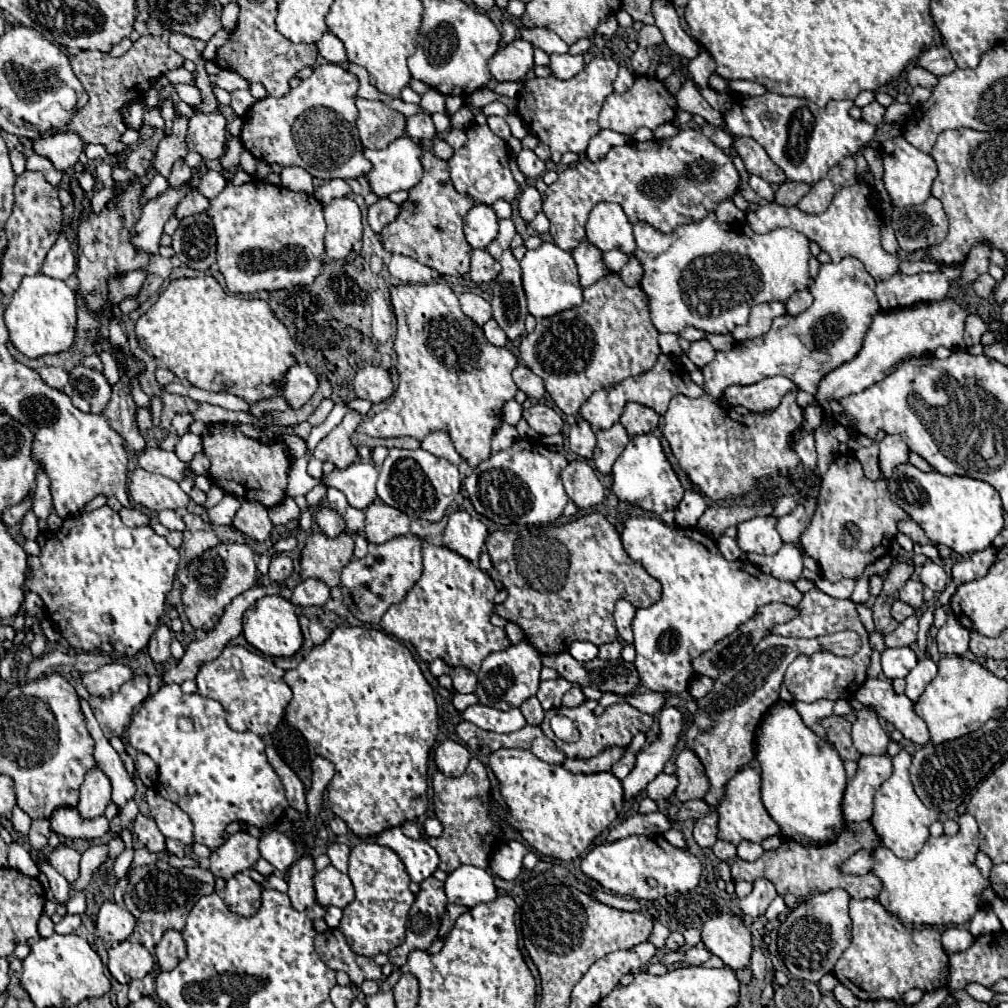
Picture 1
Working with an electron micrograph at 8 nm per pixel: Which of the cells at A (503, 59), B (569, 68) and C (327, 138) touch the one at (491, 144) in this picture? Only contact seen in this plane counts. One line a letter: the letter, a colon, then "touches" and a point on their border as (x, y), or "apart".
A: apart
B: apart
C: apart

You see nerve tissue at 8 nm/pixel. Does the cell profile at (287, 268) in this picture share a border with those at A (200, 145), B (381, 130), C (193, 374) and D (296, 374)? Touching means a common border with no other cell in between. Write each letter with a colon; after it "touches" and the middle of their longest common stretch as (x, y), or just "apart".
A: apart
B: apart
C: touches (237, 293)
D: apart

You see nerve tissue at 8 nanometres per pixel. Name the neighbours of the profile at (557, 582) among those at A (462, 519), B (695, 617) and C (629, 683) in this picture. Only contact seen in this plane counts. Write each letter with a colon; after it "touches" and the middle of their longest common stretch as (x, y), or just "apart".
A: touches (484, 541)
B: touches (644, 570)
C: touches (555, 652)

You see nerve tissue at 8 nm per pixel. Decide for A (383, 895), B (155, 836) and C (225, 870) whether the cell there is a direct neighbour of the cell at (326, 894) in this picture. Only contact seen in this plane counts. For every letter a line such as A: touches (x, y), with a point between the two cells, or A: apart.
A: touches (353, 891)
B: apart
C: apart

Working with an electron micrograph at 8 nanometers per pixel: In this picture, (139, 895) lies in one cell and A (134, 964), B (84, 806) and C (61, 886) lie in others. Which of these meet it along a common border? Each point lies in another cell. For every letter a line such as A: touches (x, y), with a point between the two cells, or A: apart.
A: touches (146, 947)
B: apart
C: apart

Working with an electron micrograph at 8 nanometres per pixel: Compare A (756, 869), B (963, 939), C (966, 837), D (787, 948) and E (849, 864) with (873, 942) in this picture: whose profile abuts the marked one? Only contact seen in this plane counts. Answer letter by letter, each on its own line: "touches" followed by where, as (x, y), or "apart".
A: touches (864, 898)
B: touches (942, 945)
C: touches (899, 918)
D: touches (850, 935)
E: apart

